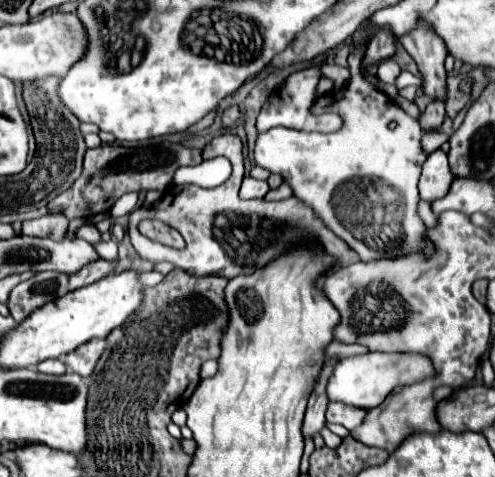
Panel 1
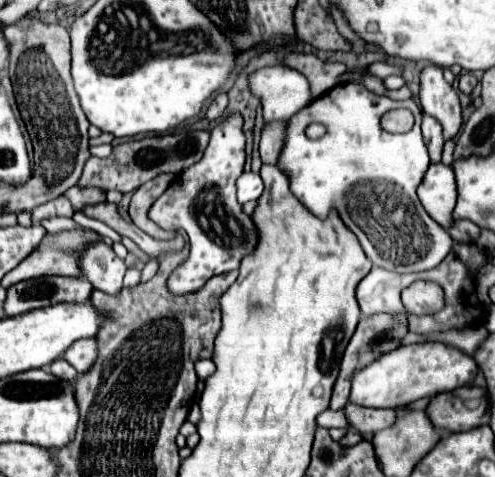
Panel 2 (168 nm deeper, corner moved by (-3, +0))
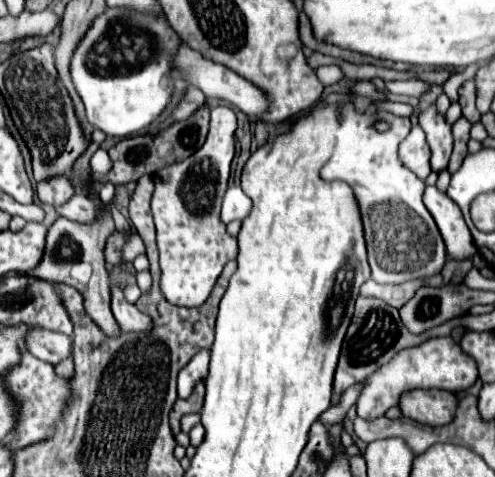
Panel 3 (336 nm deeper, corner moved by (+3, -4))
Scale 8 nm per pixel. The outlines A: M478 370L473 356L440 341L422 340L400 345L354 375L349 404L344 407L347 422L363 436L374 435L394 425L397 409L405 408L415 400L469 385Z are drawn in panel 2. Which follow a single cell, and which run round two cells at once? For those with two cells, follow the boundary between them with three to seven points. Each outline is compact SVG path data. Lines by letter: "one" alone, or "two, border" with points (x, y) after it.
A: two, border (349, 403), (357, 403), (374, 408), (393, 408), (395, 410)

